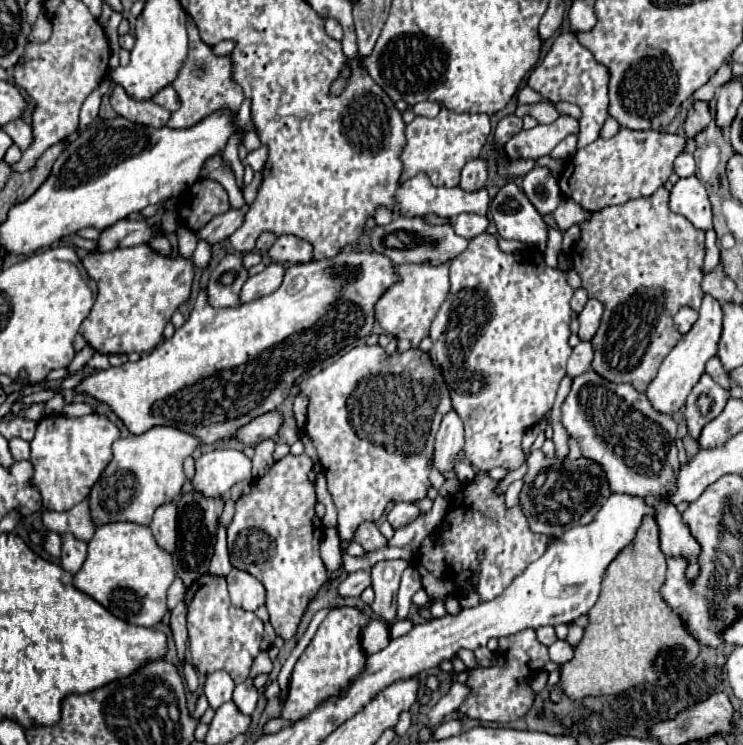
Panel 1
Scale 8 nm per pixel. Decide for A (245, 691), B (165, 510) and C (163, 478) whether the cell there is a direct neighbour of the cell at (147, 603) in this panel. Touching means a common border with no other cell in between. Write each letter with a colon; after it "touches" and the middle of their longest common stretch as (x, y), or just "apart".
A: apart
B: touches (156, 541)
C: touches (123, 521)

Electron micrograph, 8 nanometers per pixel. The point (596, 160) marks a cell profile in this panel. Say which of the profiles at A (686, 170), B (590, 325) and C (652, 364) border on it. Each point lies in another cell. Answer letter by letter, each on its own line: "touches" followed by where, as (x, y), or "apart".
A: touches (674, 160)
B: apart
C: touches (627, 201)

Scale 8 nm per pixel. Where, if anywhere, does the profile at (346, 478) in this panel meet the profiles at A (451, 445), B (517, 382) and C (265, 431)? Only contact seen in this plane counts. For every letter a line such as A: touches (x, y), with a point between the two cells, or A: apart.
A: touches (437, 431)
B: touches (442, 377)
C: apart

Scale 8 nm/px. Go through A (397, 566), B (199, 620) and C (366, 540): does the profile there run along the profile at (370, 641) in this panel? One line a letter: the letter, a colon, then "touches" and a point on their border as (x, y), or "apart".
A: touches (384, 621)
B: apart
C: apart

